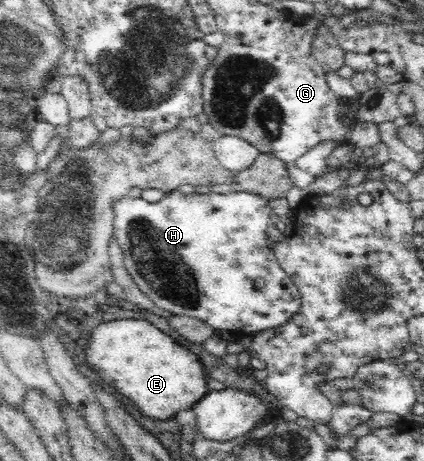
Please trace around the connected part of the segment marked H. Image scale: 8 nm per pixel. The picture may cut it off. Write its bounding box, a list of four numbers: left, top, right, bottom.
[112,189,301,338]

